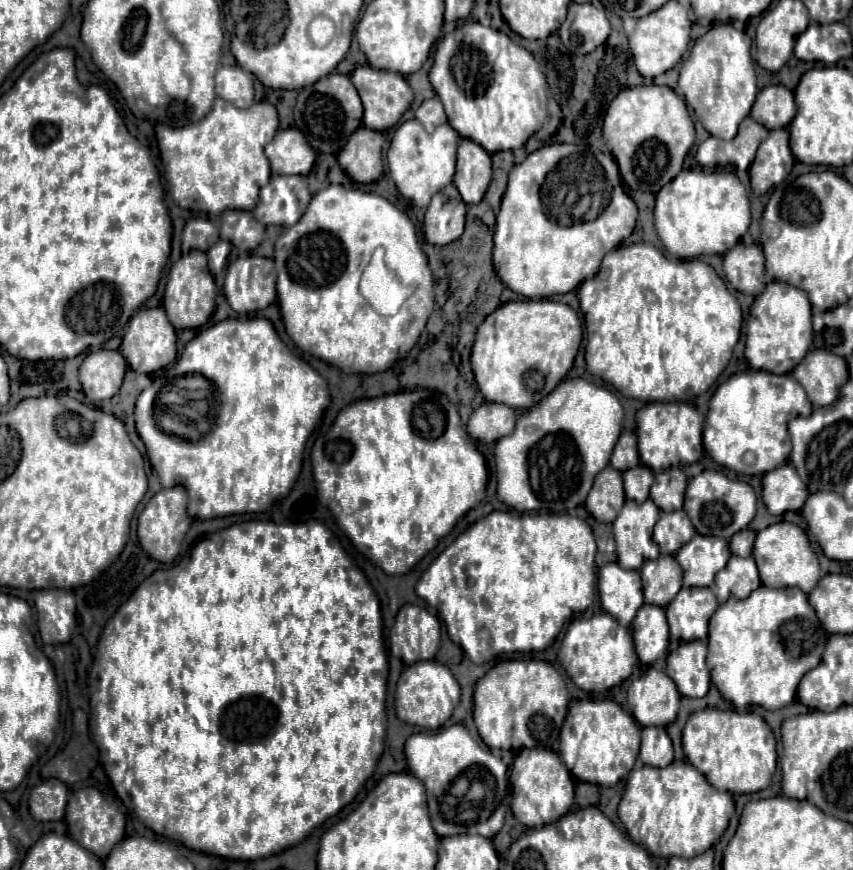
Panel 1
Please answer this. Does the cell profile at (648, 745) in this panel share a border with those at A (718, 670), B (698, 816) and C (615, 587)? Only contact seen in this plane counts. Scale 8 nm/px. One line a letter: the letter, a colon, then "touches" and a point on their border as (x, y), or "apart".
A: apart
B: touches (655, 766)
C: apart

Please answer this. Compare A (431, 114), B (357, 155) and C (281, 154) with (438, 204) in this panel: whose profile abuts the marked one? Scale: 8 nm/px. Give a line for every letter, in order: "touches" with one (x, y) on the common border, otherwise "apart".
A: apart
B: apart
C: apart

